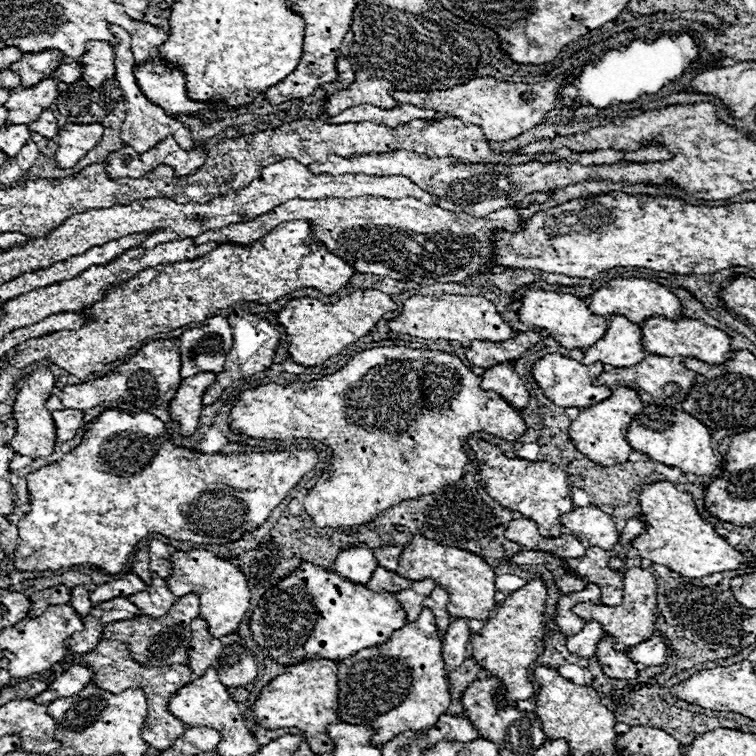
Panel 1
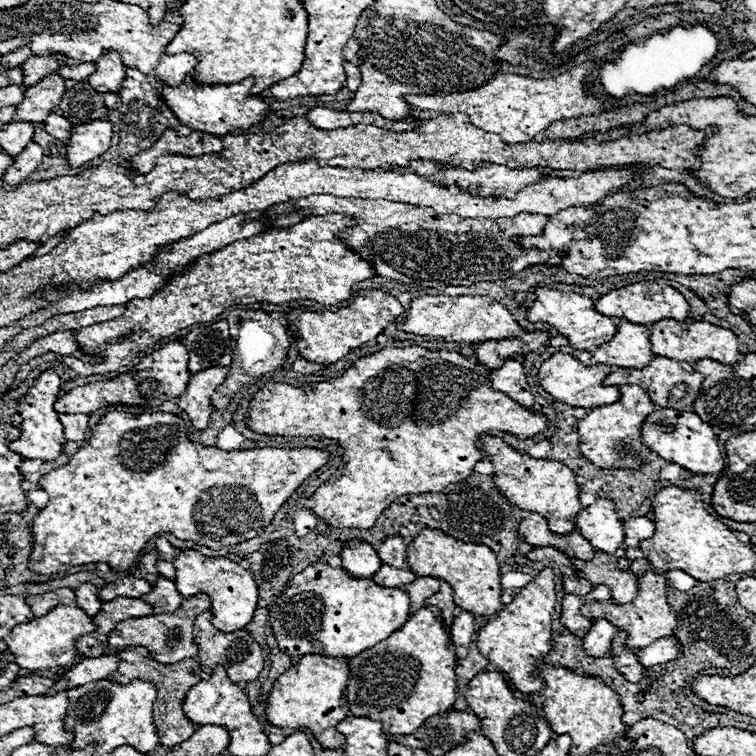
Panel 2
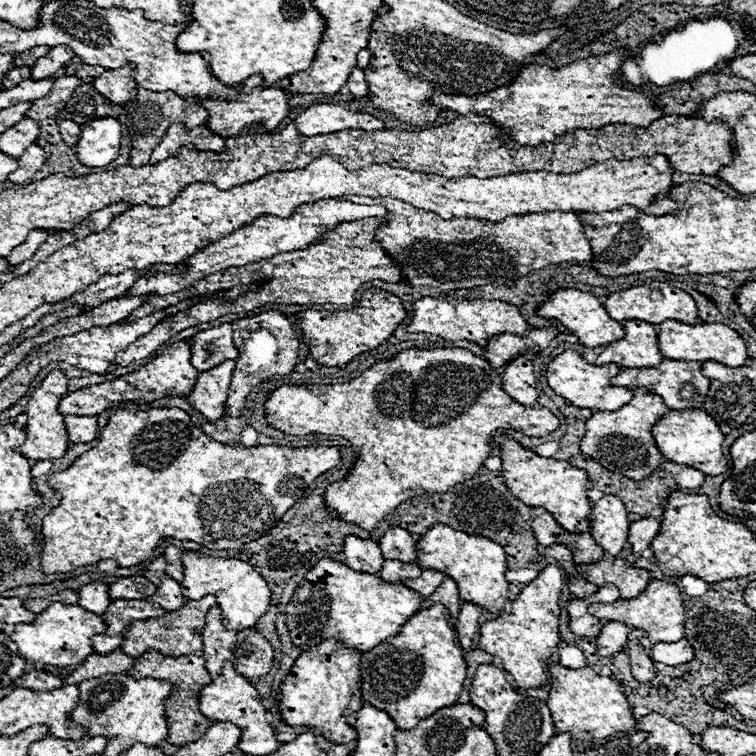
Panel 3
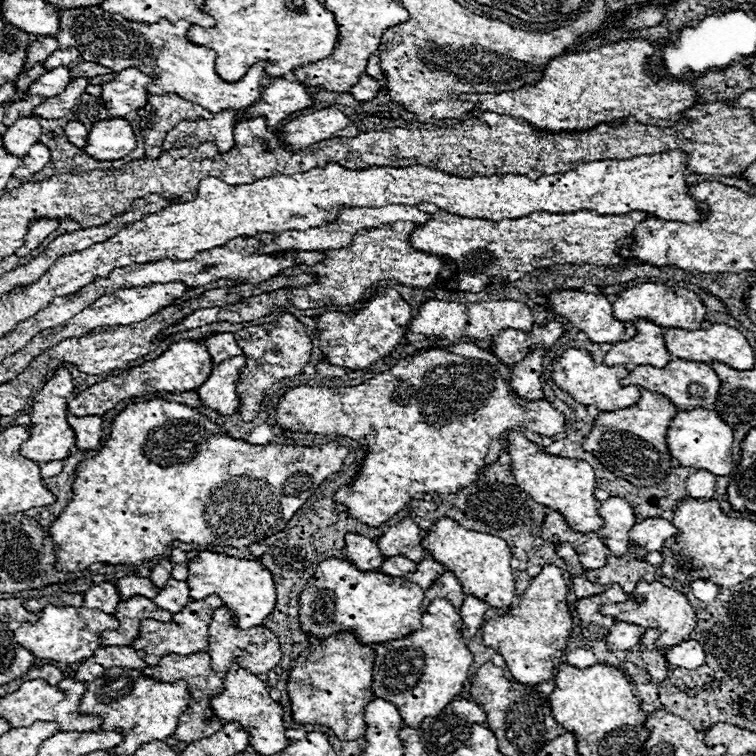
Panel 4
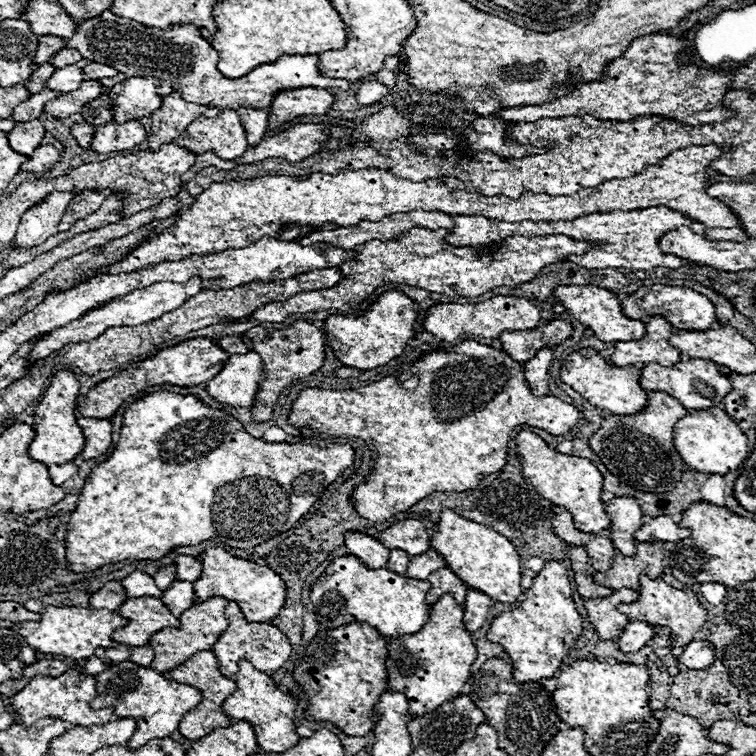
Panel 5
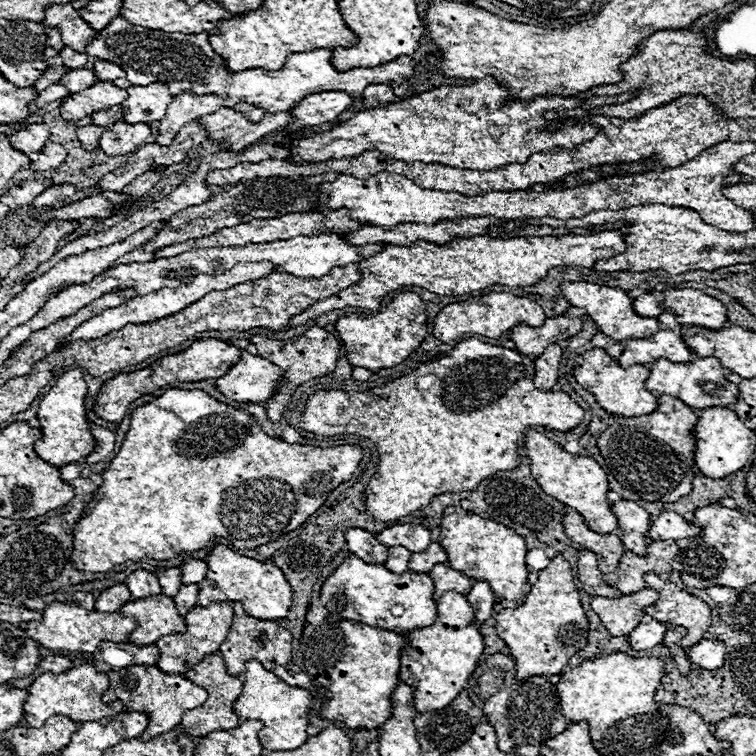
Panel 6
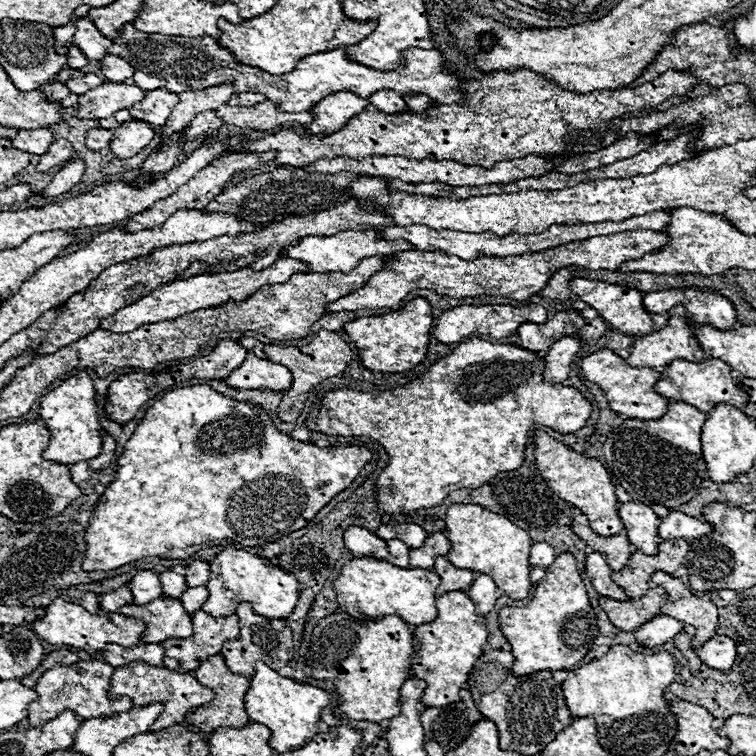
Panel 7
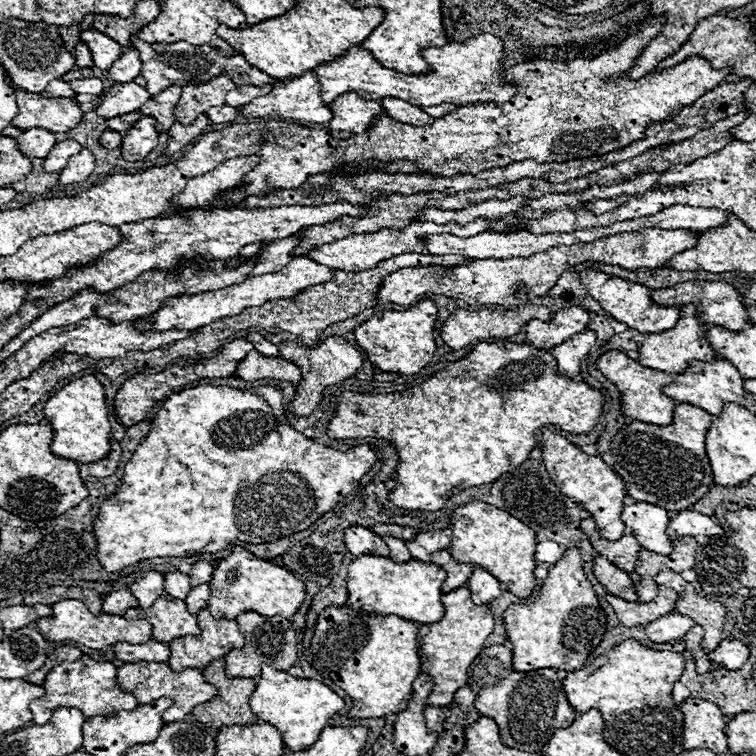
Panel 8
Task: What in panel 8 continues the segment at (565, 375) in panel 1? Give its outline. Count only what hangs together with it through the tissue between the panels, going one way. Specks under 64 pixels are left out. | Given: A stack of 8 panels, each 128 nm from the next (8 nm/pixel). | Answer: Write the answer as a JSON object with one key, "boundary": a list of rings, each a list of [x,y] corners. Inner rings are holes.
{"boundary":[[[608,350],[604,352],[596,362],[594,368],[600,370],[620,392],[620,402],[622,402],[622,412],[634,420],[640,422],[648,422],[648,424],[658,424],[658,426],[666,426],[672,422],[672,414],[674,414],[674,406],[676,402],[662,394],[662,386],[670,384],[674,378],[662,370],[652,370],[646,368],[642,364],[638,364],[636,360],[630,360],[624,352],[620,350]]]}

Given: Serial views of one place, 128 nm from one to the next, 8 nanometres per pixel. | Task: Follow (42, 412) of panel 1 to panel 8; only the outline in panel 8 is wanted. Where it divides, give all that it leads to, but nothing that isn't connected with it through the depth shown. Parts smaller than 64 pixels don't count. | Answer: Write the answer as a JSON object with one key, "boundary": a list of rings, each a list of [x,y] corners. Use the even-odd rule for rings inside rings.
{"boundary":[[[82,376],[66,384],[44,404],[44,416],[54,430],[52,452],[56,452],[56,456],[68,456],[68,460],[80,460],[90,464],[90,462],[102,460],[108,454],[110,422],[108,422],[108,412],[104,402],[106,402],[104,388],[98,382],[98,378]]]}

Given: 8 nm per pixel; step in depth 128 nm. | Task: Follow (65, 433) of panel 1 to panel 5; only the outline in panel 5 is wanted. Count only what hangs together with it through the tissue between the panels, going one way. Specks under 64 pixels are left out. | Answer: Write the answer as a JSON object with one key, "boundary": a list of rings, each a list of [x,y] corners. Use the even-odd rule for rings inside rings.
{"boundary":[[[76,414],[76,422],[80,424],[82,432],[84,432],[84,450],[82,456],[84,458],[98,458],[100,454],[106,454],[112,446],[112,426],[108,420],[98,420],[98,418],[78,418],[80,414]]]}

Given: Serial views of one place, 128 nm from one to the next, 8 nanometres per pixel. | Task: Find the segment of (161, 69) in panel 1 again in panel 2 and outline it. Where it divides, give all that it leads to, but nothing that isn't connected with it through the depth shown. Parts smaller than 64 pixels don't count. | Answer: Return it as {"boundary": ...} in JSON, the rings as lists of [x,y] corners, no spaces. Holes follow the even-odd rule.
{"boundary":[[[186,76],[184,82],[176,88],[170,86],[162,86],[160,88],[160,96],[164,96],[164,102],[172,108],[172,114],[188,124],[192,130],[204,130],[204,132],[212,132],[214,136],[226,134],[228,130],[234,128],[248,128],[256,122],[260,122],[262,118],[266,118],[266,102],[260,96],[248,96],[248,90],[252,88],[254,78],[250,80],[242,80],[238,84],[214,84],[214,86],[196,86],[192,76]]]}

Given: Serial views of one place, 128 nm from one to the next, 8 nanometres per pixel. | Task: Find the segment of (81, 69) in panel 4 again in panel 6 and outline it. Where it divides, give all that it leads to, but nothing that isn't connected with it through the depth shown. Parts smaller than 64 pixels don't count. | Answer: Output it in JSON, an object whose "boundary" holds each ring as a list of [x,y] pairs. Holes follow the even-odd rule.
{"boundary":[[[96,60],[94,62],[94,76],[98,80],[116,80],[120,76],[124,76],[124,70],[112,62],[106,62],[106,60]]]}

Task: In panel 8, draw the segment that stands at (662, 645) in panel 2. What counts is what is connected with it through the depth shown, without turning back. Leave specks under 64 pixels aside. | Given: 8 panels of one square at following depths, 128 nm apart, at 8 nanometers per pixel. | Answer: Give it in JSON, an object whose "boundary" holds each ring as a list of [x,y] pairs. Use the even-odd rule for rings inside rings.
{"boundary":[[[736,638],[722,640],[716,650],[708,652],[708,660],[712,664],[718,664],[718,666],[728,668],[728,670],[738,670],[746,658],[748,658],[748,646],[744,646]]]}

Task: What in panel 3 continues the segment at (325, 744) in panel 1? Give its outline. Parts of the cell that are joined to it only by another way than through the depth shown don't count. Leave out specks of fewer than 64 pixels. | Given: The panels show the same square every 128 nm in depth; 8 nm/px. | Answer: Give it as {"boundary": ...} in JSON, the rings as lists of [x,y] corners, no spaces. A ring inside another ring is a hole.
{"boundary":[[[324,640],[318,646],[302,650],[280,686],[282,722],[288,726],[314,726],[332,744],[356,740],[356,730],[346,720],[360,708],[360,652],[344,648],[336,640]]]}

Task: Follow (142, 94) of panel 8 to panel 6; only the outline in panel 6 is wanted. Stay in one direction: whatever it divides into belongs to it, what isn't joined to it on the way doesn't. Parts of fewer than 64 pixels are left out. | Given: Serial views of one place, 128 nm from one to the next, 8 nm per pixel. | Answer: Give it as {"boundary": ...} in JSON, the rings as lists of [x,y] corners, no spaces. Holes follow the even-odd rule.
{"boundary":[[[96,82],[90,88],[64,98],[58,110],[60,110],[60,116],[64,116],[64,120],[74,120],[108,106],[120,106],[126,100],[126,96],[128,94],[122,88],[114,86],[112,82],[108,84]]]}

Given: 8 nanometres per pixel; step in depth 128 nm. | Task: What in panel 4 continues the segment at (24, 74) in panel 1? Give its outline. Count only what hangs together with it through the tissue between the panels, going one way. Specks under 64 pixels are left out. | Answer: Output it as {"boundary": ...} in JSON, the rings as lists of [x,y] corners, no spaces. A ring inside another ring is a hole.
{"boundary":[[[68,48],[68,50],[56,50],[56,52],[52,52],[42,64],[44,64],[44,68],[46,70],[54,70],[54,68],[58,68],[58,66],[66,66],[66,64],[70,64],[70,62],[76,62],[80,58],[80,54],[76,52],[76,48]]]}

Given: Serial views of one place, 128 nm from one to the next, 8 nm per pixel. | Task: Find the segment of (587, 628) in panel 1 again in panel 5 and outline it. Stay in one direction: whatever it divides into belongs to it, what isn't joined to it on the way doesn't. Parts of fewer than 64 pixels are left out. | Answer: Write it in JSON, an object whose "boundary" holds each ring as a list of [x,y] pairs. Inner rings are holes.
{"boundary":[[[628,622],[616,644],[622,652],[636,652],[656,636],[656,630],[644,622]]]}

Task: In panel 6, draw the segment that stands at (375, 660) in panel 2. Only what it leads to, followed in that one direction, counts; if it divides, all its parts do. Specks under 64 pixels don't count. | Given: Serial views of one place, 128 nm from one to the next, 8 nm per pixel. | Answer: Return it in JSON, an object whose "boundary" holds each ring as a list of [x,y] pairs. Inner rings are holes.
{"boundary":[[[448,590],[436,604],[436,622],[432,626],[404,634],[406,646],[400,652],[398,680],[416,688],[416,712],[430,712],[448,706],[466,688],[466,682],[472,676],[476,662],[484,650],[484,640],[478,632],[474,610],[468,604],[466,596]]]}

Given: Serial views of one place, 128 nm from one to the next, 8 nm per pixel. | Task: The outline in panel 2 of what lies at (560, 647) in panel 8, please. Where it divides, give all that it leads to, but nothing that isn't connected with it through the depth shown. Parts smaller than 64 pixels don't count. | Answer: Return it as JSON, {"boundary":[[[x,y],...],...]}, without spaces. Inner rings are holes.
{"boundary":[[[544,568],[534,580],[524,586],[510,604],[506,604],[494,620],[490,620],[484,628],[478,630],[476,646],[480,654],[484,654],[496,668],[508,678],[510,686],[524,694],[534,694],[542,690],[542,676],[538,672],[538,660],[550,652],[550,620],[556,604],[554,592],[554,572]]]}

